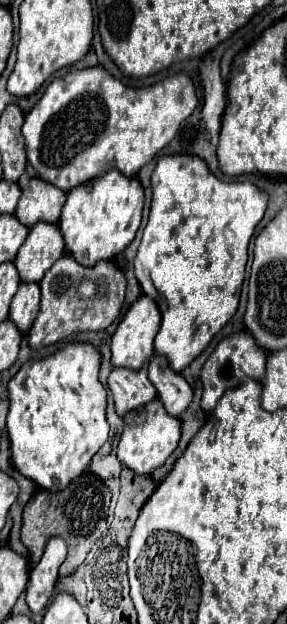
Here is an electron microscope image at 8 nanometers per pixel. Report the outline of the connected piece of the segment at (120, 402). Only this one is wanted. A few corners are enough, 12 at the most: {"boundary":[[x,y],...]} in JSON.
{"boundary":[[113,368],[107,384],[125,416],[157,398],[141,370]]}

